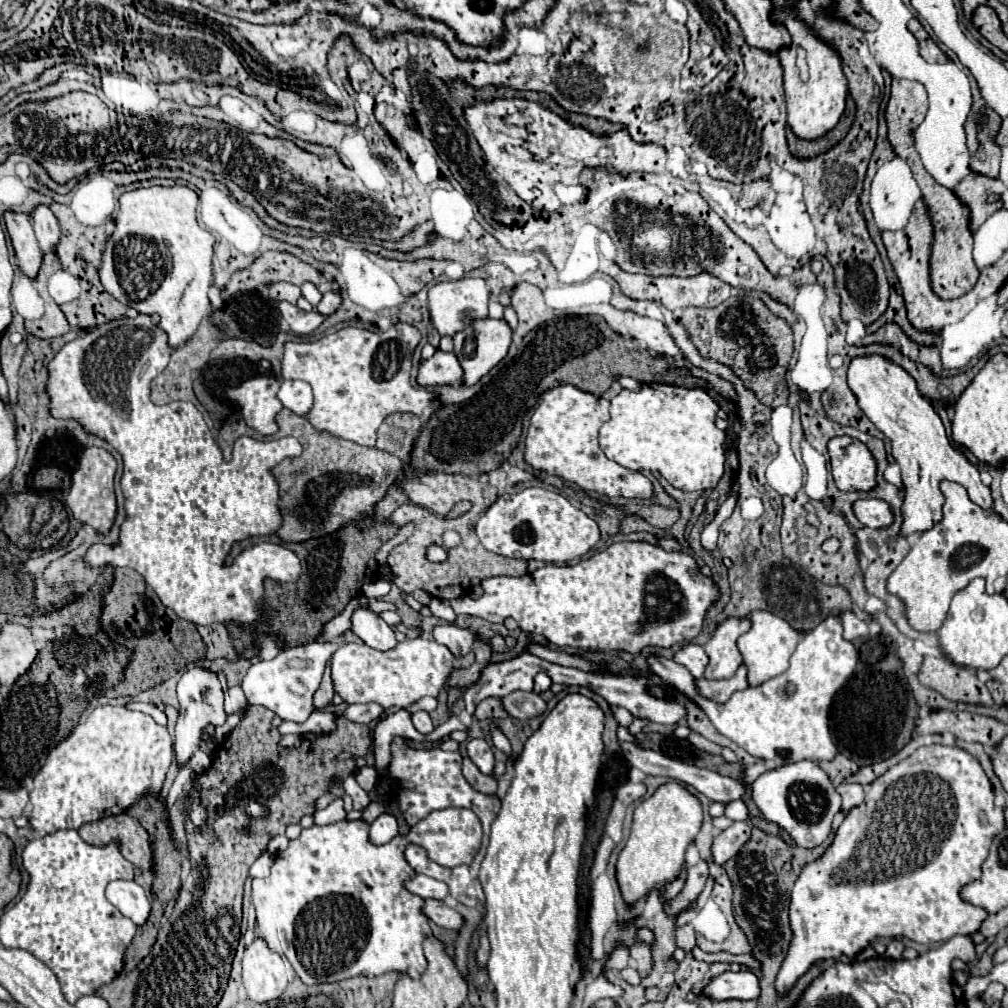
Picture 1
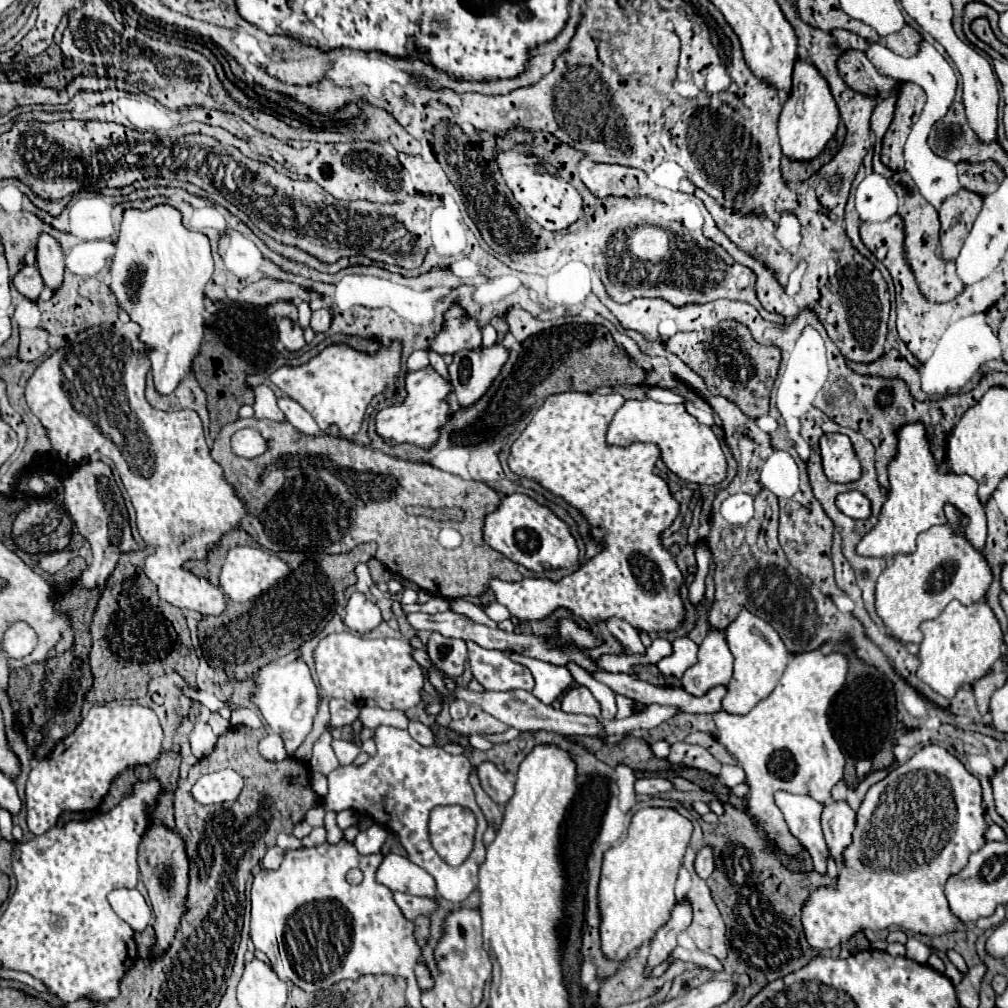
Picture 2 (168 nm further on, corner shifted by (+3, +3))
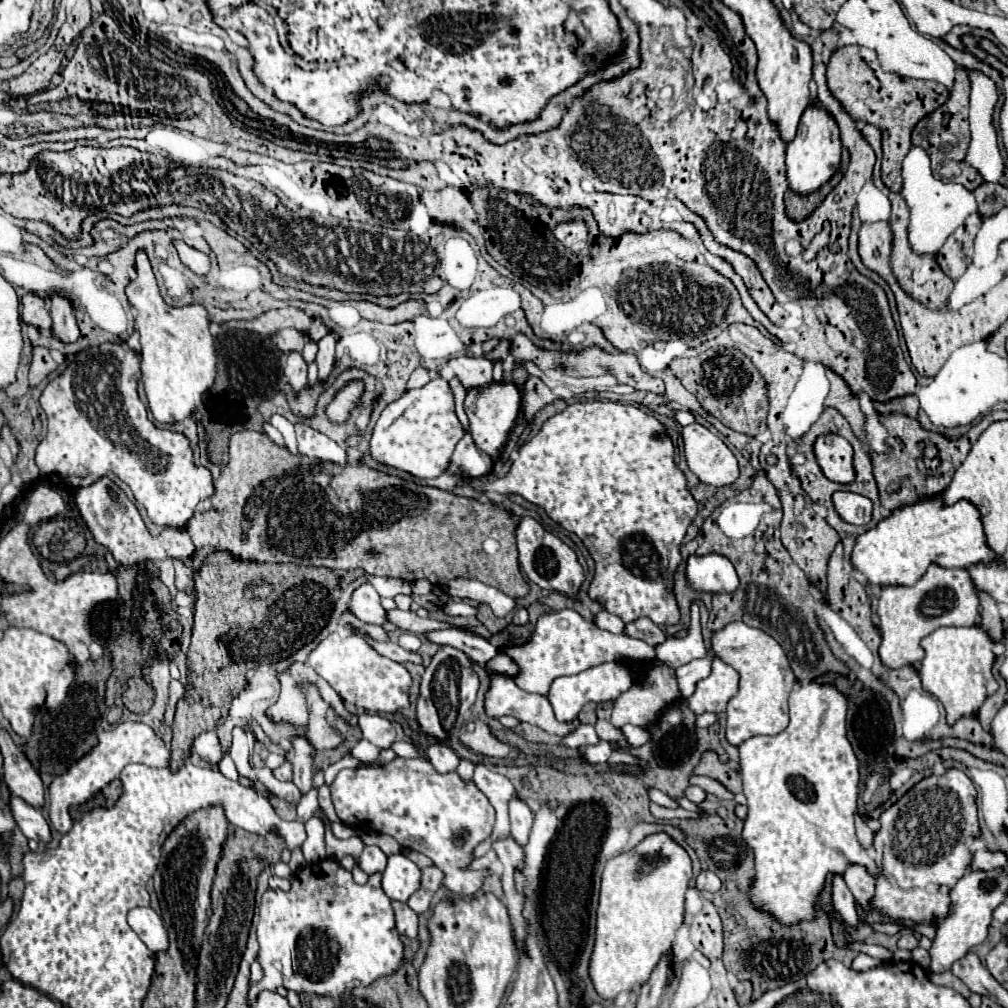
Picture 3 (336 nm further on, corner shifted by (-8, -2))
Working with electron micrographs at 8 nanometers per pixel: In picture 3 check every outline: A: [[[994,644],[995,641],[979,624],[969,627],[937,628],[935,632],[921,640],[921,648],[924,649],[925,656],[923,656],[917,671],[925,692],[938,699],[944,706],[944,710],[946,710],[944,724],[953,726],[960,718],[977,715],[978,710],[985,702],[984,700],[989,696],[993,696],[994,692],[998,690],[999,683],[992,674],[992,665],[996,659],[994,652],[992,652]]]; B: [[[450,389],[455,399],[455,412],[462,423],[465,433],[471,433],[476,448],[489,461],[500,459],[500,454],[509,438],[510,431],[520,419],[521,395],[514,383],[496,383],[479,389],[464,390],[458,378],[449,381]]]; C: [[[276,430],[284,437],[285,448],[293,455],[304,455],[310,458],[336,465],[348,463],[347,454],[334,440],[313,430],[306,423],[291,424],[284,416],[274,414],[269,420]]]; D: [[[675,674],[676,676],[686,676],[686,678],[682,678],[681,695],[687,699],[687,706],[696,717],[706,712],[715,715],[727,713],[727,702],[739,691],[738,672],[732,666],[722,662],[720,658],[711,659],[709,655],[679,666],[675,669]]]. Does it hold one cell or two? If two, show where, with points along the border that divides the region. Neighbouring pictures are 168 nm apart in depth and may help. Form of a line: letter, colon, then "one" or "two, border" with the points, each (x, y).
A: one
B: two, border (467, 391), (463, 401), (463, 410), (468, 419), (469, 432)
C: two, border (295, 425), (296, 447), (300, 453)
D: two, border (712, 659), (710, 672), (695, 686), (687, 699)

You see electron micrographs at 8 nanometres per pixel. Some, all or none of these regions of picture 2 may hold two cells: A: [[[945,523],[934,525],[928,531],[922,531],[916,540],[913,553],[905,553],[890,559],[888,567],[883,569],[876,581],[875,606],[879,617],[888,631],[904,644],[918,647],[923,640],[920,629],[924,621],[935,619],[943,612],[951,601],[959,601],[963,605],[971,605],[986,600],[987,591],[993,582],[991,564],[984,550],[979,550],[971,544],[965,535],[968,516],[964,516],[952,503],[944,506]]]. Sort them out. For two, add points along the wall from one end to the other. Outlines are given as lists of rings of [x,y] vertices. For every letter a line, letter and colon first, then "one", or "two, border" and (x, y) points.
A: one

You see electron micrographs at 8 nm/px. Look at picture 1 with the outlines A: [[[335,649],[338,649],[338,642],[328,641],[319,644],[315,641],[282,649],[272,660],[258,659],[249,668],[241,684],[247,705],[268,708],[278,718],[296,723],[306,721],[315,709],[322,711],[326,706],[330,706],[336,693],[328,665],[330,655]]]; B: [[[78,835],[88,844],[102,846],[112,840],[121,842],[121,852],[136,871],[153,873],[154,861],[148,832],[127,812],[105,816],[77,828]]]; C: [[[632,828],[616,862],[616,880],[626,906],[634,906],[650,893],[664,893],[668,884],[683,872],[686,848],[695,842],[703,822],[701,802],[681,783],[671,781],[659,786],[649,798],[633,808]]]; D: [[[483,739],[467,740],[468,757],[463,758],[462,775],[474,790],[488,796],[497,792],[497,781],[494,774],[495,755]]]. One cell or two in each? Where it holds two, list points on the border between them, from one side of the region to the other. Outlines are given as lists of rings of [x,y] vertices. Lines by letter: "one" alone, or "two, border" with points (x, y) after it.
A: two, border (327, 665), (322, 673), (320, 683), (313, 694), (312, 701), (315, 708)
B: one
C: one
D: two, border (468, 756), (483, 773), (492, 776)

